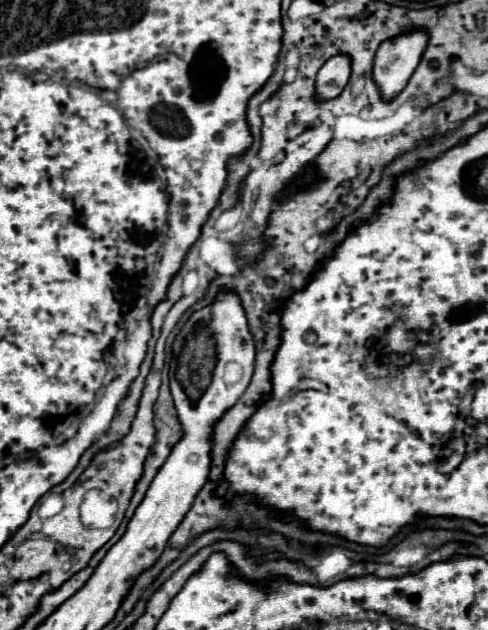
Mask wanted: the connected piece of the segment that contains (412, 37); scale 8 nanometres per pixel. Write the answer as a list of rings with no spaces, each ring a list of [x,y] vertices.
[[[424,29],[400,33],[398,37],[386,39],[378,47],[372,75],[378,87],[382,89],[384,99],[392,99],[406,87],[426,47],[428,33]]]

